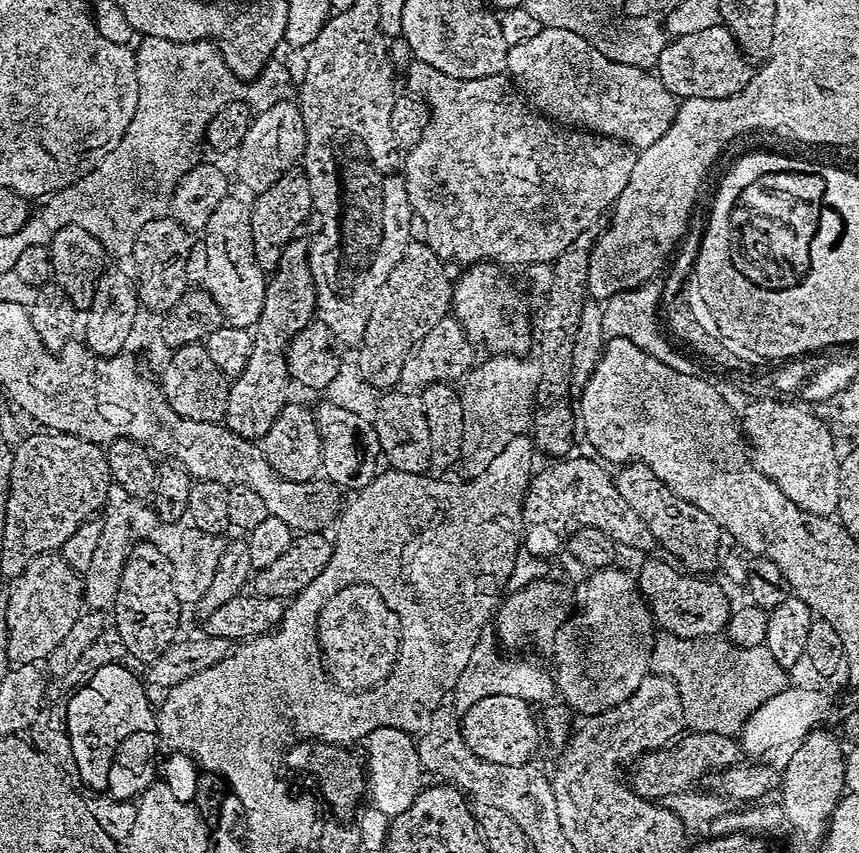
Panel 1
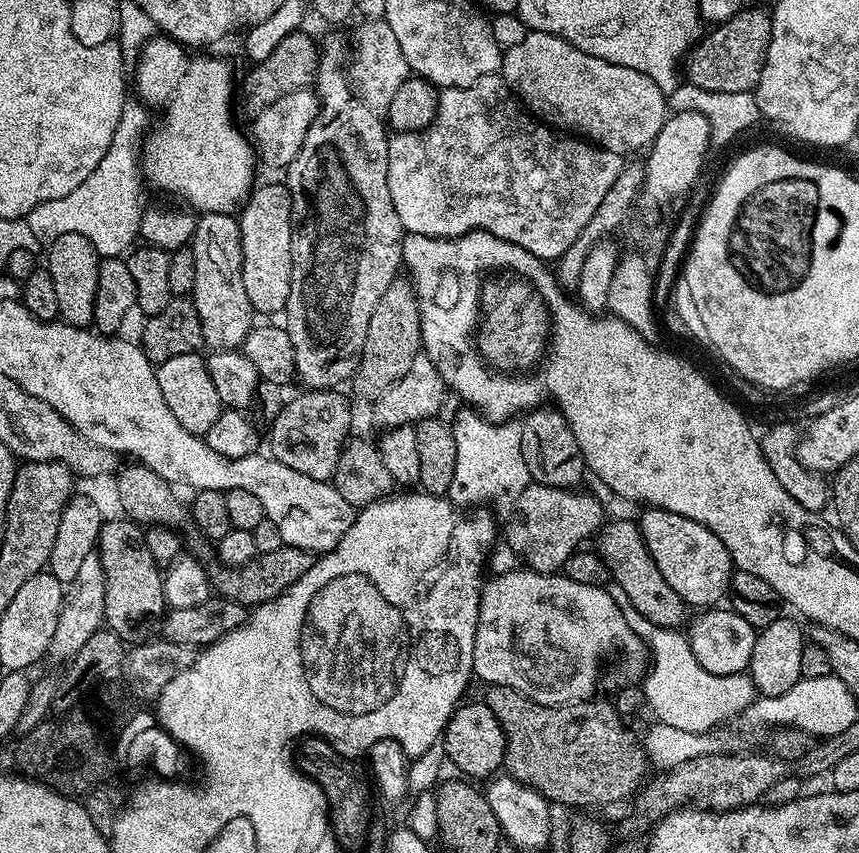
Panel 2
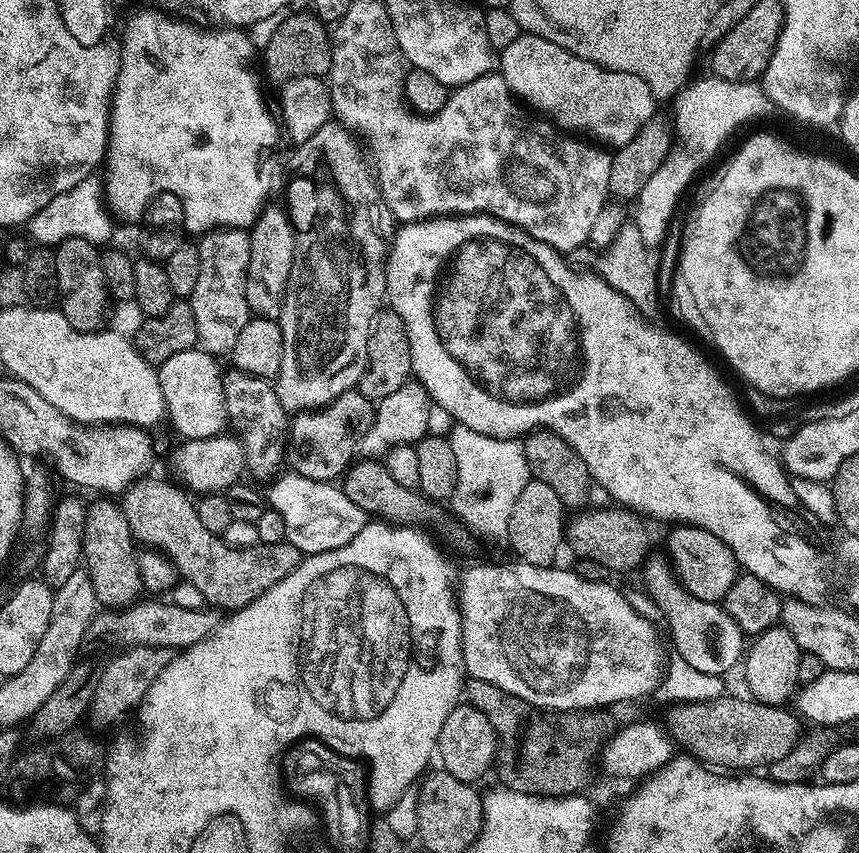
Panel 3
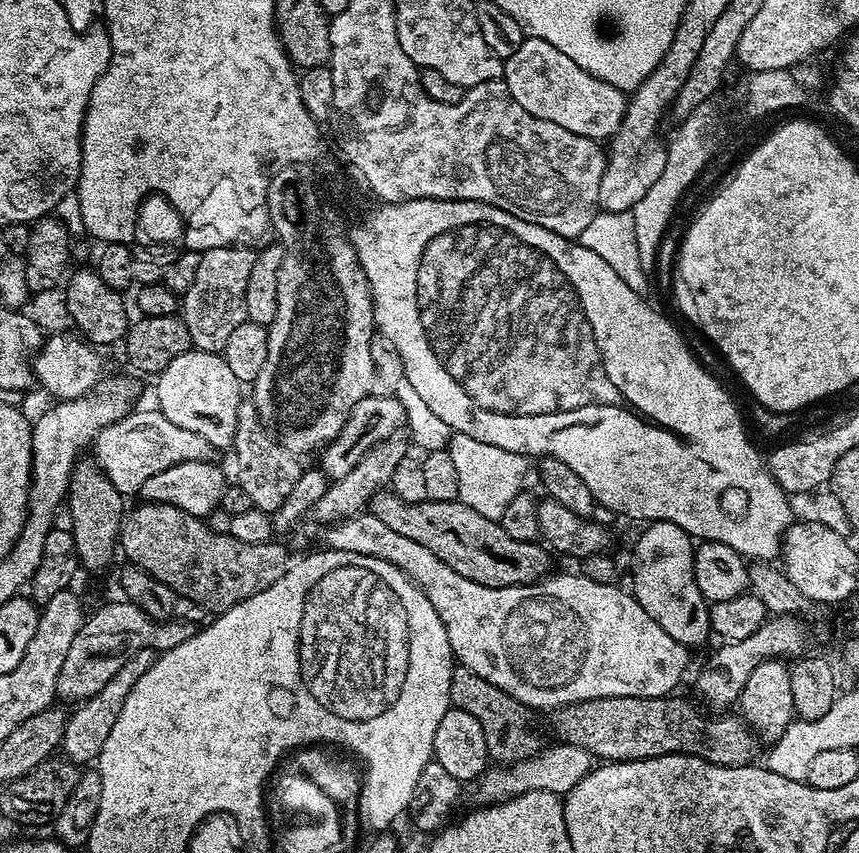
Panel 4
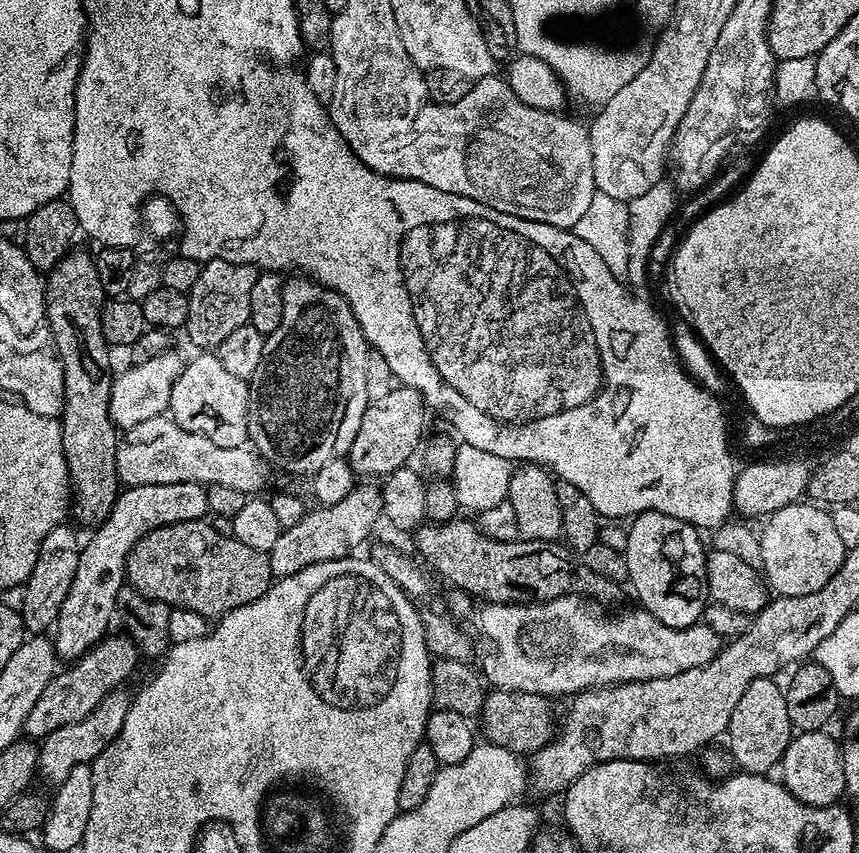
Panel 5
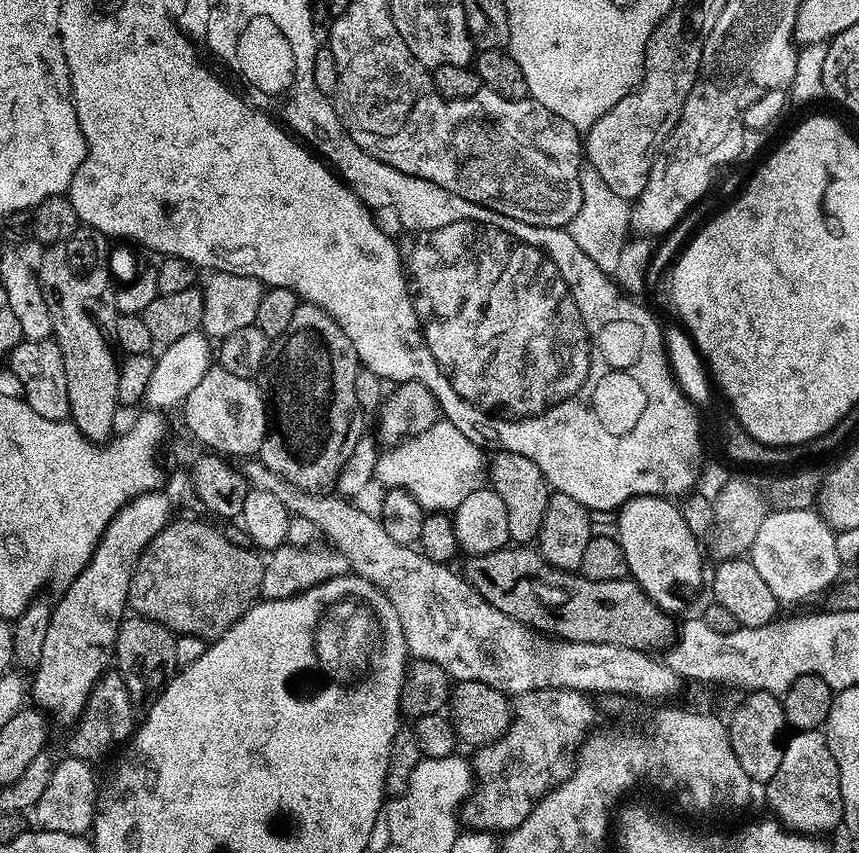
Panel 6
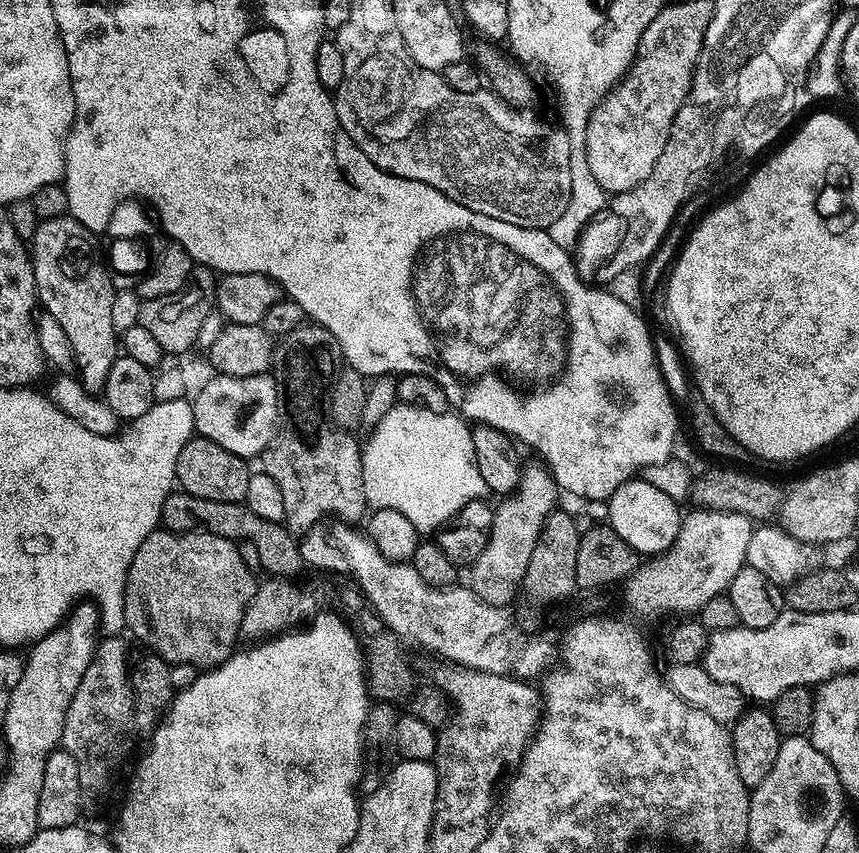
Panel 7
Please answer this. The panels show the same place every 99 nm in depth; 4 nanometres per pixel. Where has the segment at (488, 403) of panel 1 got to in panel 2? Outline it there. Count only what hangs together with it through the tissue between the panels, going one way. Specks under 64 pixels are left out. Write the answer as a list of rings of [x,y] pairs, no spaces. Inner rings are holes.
[[[464,410],[468,412],[460,412],[456,416],[456,421],[451,421],[450,427],[454,434],[454,450],[458,454],[458,462],[454,462],[454,482],[450,482],[450,490],[446,493],[447,499],[451,500],[457,506],[488,506],[484,504],[508,504],[511,505],[516,497],[522,494],[522,490],[526,490],[528,484],[533,482],[531,474],[526,466],[526,458],[522,458],[522,430],[519,423],[516,422],[493,422],[487,416],[480,415],[475,410]]]

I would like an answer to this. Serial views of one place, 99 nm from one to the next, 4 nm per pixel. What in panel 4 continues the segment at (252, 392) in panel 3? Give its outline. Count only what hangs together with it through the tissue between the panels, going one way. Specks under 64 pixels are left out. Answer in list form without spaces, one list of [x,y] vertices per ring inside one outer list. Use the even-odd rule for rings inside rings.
[[[244,402],[240,405],[236,437],[231,451],[236,452],[235,483],[242,490],[246,490],[252,507],[269,514],[278,510],[278,506],[286,502],[290,490],[294,490],[294,482],[298,482],[302,464],[295,454],[277,442],[264,419],[258,414],[256,405],[251,402]]]

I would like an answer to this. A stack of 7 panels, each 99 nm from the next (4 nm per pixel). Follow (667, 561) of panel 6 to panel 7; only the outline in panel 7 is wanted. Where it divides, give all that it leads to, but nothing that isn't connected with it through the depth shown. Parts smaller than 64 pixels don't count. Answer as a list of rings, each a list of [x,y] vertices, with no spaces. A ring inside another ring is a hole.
[[[633,478],[618,486],[614,494],[606,501],[608,507],[607,523],[623,538],[641,557],[656,558],[671,547],[674,538],[678,538],[682,519],[681,505],[670,498],[670,494],[662,494],[658,486],[650,486],[643,478]]]

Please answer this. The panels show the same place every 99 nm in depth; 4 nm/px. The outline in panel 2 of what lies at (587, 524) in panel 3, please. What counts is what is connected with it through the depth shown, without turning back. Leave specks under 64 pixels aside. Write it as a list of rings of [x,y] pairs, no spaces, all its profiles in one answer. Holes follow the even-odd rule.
[[[609,519],[599,529],[594,540],[596,543],[594,548],[612,571],[612,580],[618,586],[622,586],[622,590],[626,590],[626,598],[630,598],[632,605],[652,624],[658,624],[663,628],[679,629],[685,623],[684,599],[678,594],[674,594],[674,590],[670,590],[666,578],[662,578],[654,558],[642,538],[639,523],[635,519],[611,520]]]

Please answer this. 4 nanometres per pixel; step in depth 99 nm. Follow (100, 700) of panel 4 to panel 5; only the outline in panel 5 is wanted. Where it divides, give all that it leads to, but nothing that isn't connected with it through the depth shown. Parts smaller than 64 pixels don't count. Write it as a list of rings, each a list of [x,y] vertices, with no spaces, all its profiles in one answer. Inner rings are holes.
[[[124,686],[115,688],[114,690],[110,691],[107,696],[104,697],[102,702],[100,702],[98,704],[98,706],[95,708],[95,710],[92,711],[92,713],[90,715],[88,715],[85,719],[83,719],[82,722],[74,723],[73,726],[62,726],[61,729],[54,730],[53,734],[45,736],[44,739],[42,739],[42,741],[39,743],[39,746],[38,746],[39,747],[39,766],[37,768],[37,775],[39,776],[39,779],[41,781],[44,780],[44,781],[52,784],[51,786],[59,786],[62,781],[66,780],[67,775],[70,774],[70,772],[74,768],[74,766],[80,765],[80,764],[89,765],[90,763],[93,762],[93,760],[96,760],[98,754],[100,754],[102,752],[102,750],[104,750],[106,748],[106,746],[108,746],[110,744],[110,742],[112,742],[114,740],[114,738],[117,737],[117,734],[121,732],[122,724],[126,720],[126,714],[129,713],[129,708],[132,705],[132,702],[134,699],[133,693],[131,691],[128,692],[126,689],[127,689],[127,687],[124,687]]]

